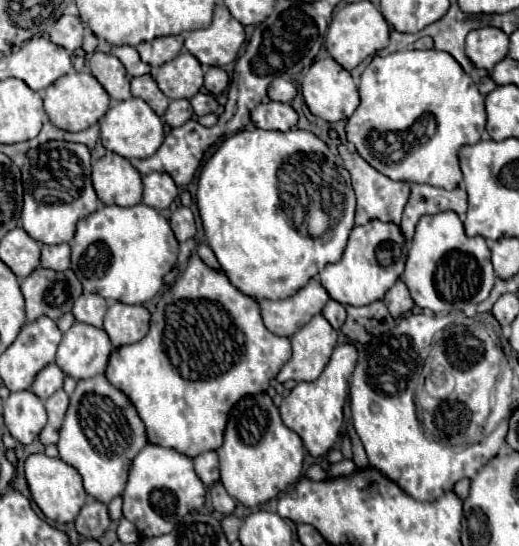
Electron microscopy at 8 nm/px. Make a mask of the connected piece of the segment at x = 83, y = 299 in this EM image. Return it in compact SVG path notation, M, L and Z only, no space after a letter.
M84 292L72 308L72 314L78 322L84 324L92 324L96 328L102 328L102 320L104 314L108 310L108 302L104 298L100 298L100 294L92 294L92 292Z

